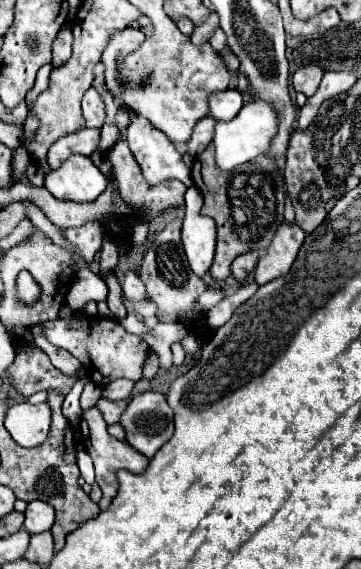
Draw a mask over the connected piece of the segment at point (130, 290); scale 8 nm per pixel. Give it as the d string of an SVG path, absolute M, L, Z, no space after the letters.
M128 271L122 277L122 289L124 289L124 297L130 299L130 301L134 301L134 303L148 299L146 289L144 289L144 283L142 283L142 279L134 271Z

